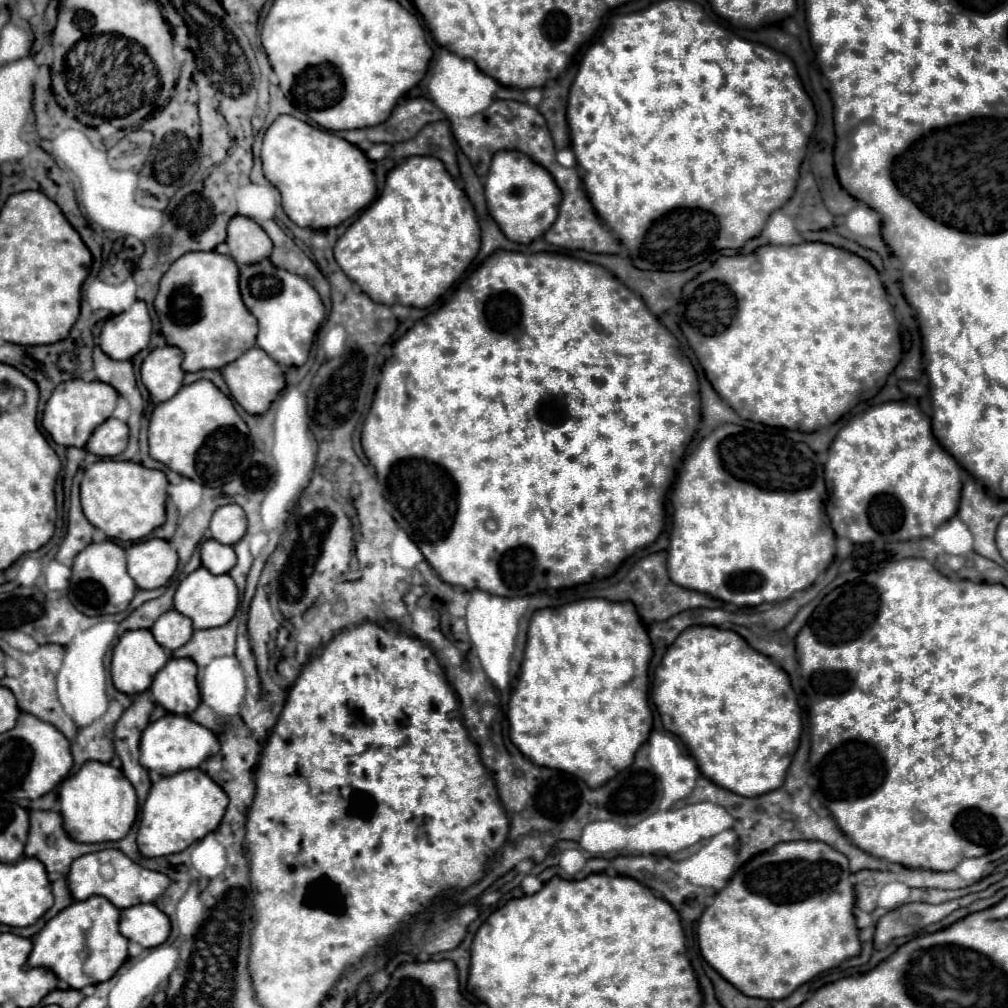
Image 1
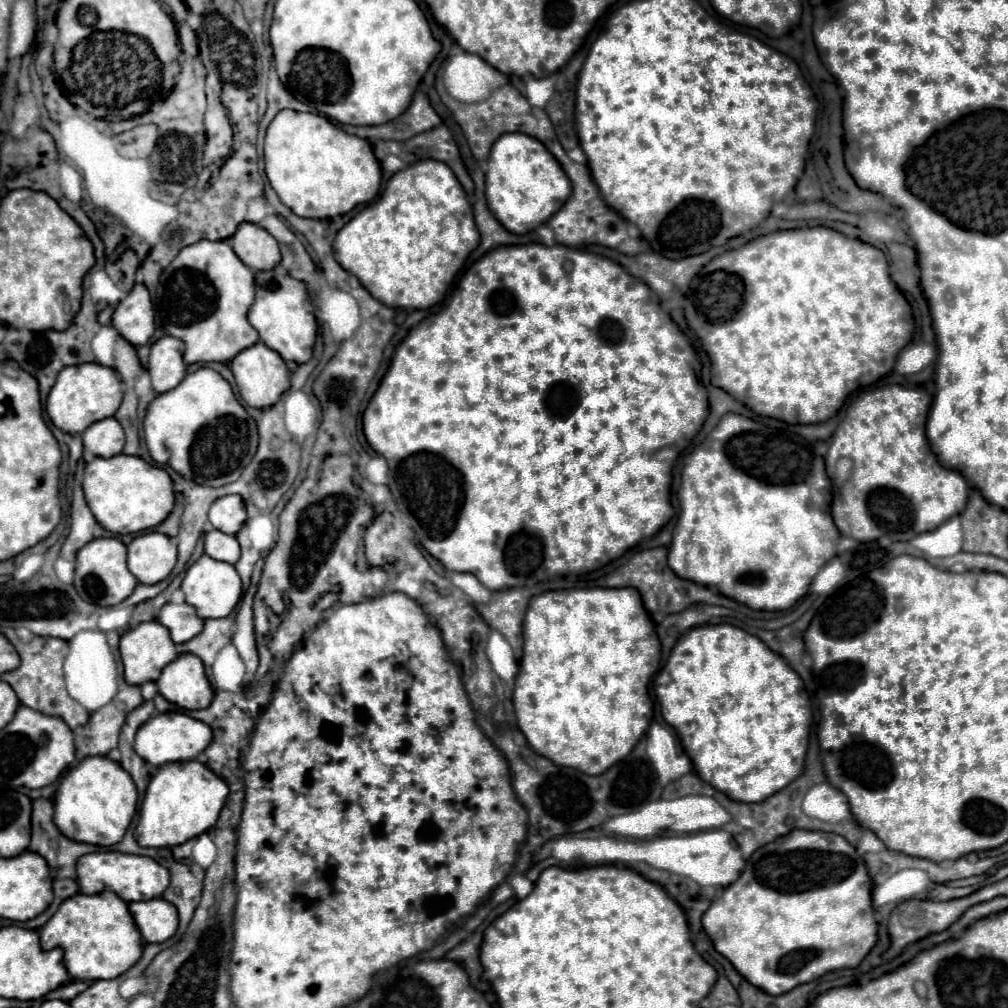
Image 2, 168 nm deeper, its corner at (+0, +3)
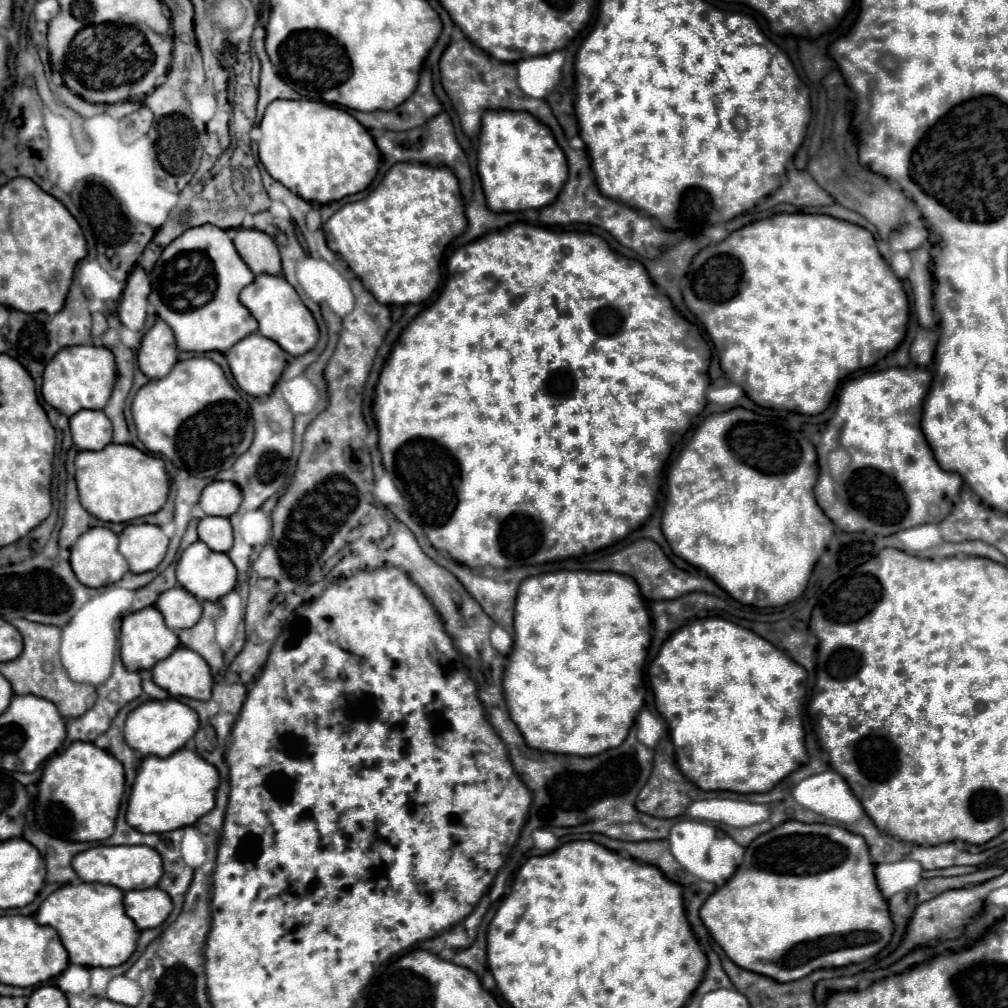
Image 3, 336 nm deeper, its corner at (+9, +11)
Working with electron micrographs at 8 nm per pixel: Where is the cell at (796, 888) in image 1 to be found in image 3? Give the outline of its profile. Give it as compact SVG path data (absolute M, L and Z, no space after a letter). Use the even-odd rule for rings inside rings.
M796 820L782 822L746 848L744 862L734 872L732 880L716 888L704 902L700 918L734 964L776 982L800 980L818 968L864 962L878 954L892 938L888 904L876 886L874 866L864 838L840 826L802 824Z

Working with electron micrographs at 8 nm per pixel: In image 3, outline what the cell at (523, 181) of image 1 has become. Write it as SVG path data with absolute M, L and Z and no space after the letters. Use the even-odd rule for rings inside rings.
M486 112L482 118L482 132L480 132L480 148L478 148L478 176L482 182L482 190L486 196L488 208L492 212L522 212L530 208L544 208L556 200L562 186L568 178L568 166L564 152L556 144L548 126L540 124L528 112Z

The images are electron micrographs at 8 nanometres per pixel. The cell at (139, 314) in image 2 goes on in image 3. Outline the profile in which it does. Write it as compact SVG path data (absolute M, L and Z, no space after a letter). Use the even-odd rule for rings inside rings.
M136 266L126 280L126 290L118 308L118 318L130 330L142 330L146 320L146 306L150 294L150 280L146 272Z

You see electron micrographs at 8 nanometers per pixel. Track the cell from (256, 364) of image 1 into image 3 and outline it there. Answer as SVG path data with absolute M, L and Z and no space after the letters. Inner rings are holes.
M258 332L246 336L244 340L234 344L226 352L226 360L228 360L228 366L232 370L236 384L240 386L240 390L244 390L250 396L264 396L264 394L272 392L274 384L278 382L278 378L284 370L284 364L286 364L284 356L286 356L286 352L274 340L268 340L266 336L262 336Z

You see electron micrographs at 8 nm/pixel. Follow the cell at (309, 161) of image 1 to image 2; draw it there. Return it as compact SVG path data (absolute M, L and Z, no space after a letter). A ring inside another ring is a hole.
M281 110L269 124L265 136L265 174L285 206L297 212L297 216L319 220L347 214L357 204L371 202L381 186L381 164L375 158L369 140L347 134L325 116L297 110Z

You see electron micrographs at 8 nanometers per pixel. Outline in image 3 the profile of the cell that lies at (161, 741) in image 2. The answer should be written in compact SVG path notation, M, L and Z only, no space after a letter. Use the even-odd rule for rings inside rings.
M170 698L148 700L128 714L128 720L124 726L124 740L132 750L138 750L142 756L154 754L164 758L184 748L184 744L196 734L196 730L198 730L198 714L190 706Z

